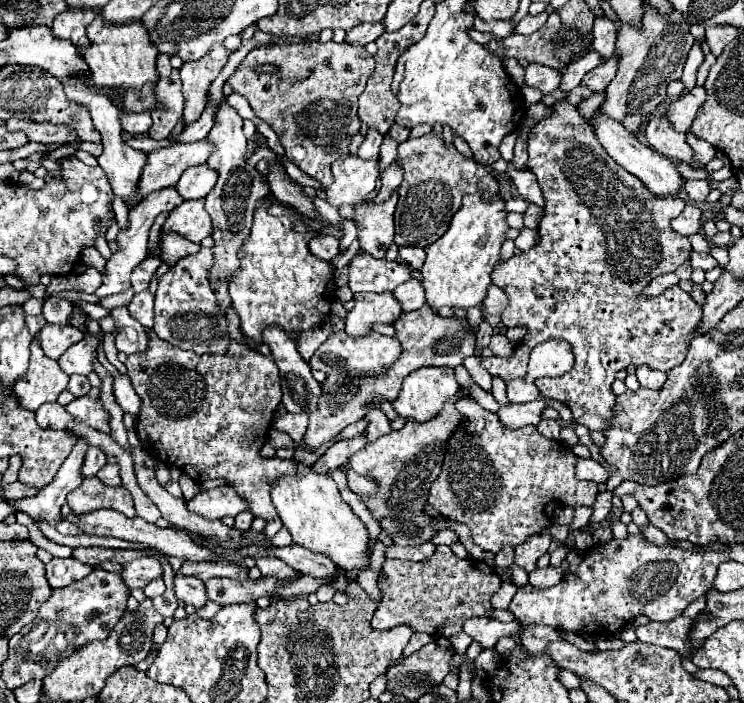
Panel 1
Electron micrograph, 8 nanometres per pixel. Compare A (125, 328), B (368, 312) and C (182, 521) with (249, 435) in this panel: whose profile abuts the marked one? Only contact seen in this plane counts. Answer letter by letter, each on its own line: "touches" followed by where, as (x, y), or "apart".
A: touches (147, 345)
B: apart
C: touches (144, 450)

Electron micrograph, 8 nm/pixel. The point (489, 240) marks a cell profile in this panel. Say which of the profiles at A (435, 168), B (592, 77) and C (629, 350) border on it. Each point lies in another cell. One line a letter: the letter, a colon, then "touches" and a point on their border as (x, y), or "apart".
A: touches (458, 209)
B: apart
C: touches (492, 272)

